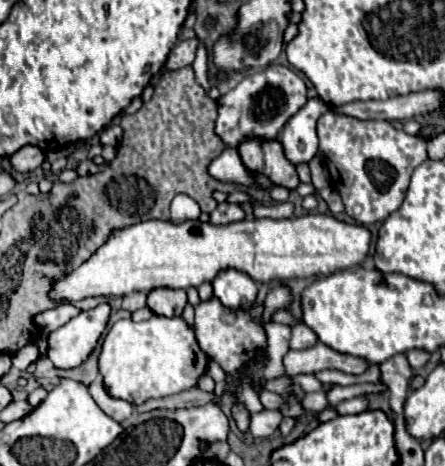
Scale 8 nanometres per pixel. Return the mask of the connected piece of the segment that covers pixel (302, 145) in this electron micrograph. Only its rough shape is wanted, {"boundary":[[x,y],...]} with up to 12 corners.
{"boundary":[[308,103],[282,129],[292,165],[318,153],[316,121],[328,105]]}

